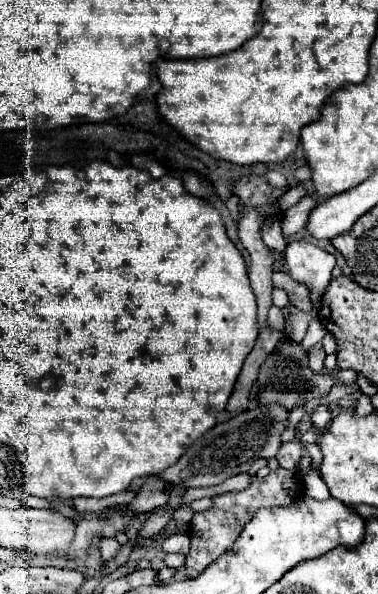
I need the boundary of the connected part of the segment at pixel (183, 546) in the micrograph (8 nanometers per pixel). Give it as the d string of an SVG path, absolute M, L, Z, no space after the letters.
M173 533L167 535L165 541L161 543L163 551L167 553L189 553L189 533Z

